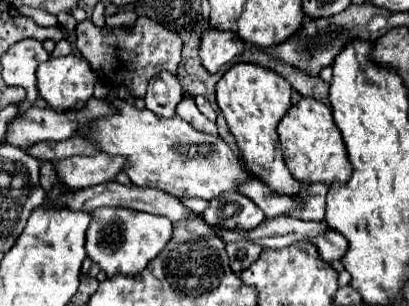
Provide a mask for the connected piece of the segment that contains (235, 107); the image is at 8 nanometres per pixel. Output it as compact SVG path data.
M237 63L217 83L217 105L227 119L229 131L237 141L247 171L259 177L259 181L279 195L297 195L301 183L293 179L283 163L277 137L277 125L291 107L291 85L275 71L253 63Z

